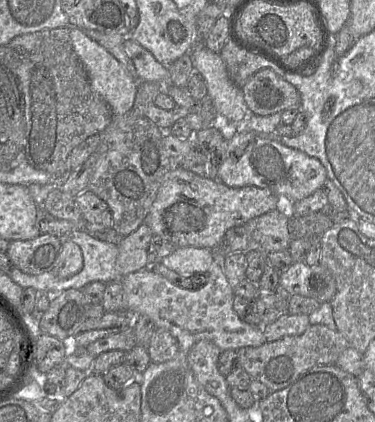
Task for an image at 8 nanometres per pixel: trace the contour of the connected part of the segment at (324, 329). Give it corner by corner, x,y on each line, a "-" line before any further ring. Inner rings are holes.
310,324
301,335
285,336
257,347
243,347
236,351
238,366
242,367
252,379
265,384
270,392
274,392
285,388
299,375
313,367
334,364
348,347
348,341
339,331
322,324

